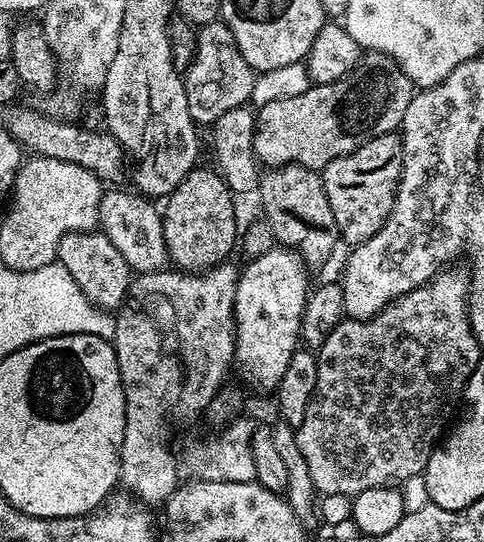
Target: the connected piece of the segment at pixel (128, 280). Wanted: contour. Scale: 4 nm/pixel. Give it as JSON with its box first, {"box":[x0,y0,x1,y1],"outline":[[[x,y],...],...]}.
{"box":[58,231,134,311],"outline":[[[103,231],[68,233],[60,240],[58,261],[70,271],[70,275],[74,275],[74,281],[82,287],[86,299],[90,299],[97,309],[116,311],[127,301],[134,276],[132,268],[126,259],[122,259],[122,251],[110,243]]]}

